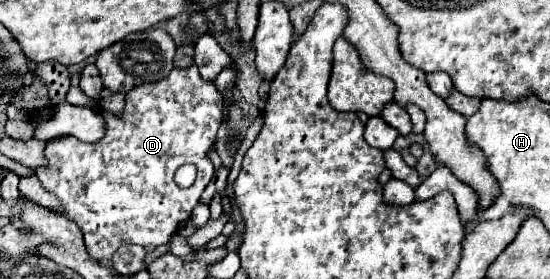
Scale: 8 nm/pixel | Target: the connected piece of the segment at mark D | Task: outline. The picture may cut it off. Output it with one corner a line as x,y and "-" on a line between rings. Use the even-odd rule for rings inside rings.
191,64
189,68
173,68
169,76
161,78
161,82
133,86
133,90
125,94
123,112
113,114
105,108
99,108
99,112
105,120
105,136
99,142
87,144
73,136
51,138
43,150
47,164
35,168
35,174
45,190
57,196
63,214
81,228
87,252
97,262
111,260
117,248
123,244
167,244
179,230
181,222
191,218
203,188
209,184
215,172
209,150
215,148
217,130
223,122
223,100
215,90
215,84
203,80
197,64
-
183,164
197,166
197,178
191,188
179,188
173,182
175,170

